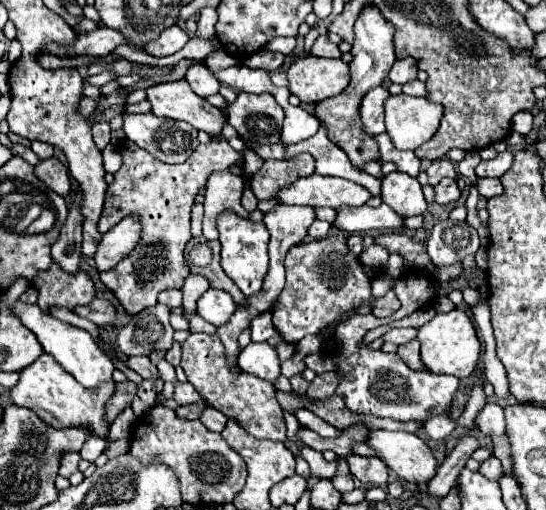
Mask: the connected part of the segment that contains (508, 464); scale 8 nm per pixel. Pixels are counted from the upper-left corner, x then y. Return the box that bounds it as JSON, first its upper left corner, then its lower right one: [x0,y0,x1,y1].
[476,403,512,475]

